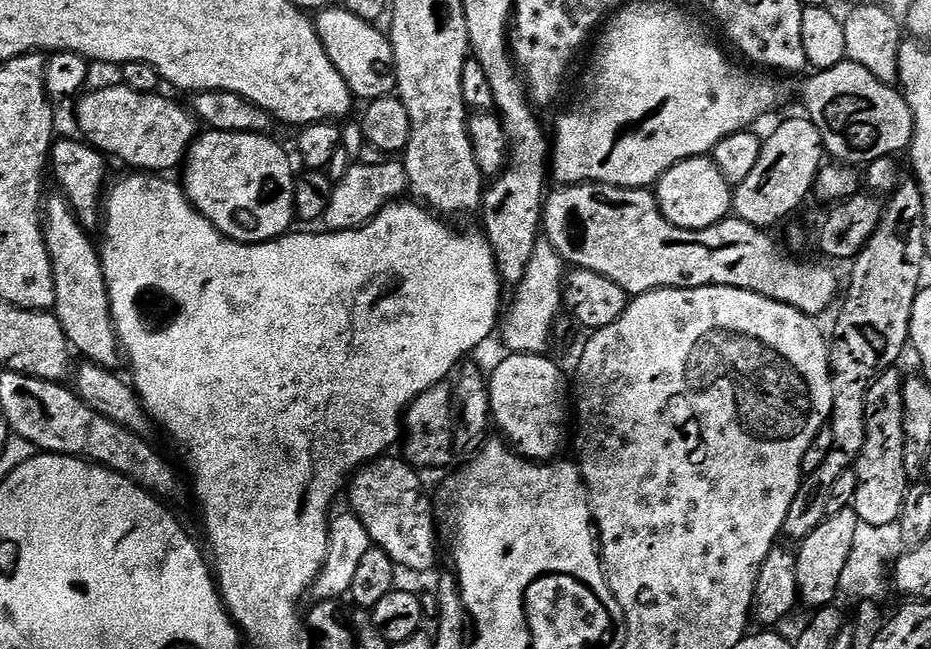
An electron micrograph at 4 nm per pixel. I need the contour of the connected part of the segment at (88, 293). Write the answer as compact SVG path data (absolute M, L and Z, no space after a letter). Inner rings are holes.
M62 194L49 195L42 208L42 223L44 226L44 241L52 259L54 270L54 290L56 291L56 307L54 315L62 322L62 330L69 344L77 353L84 355L85 361L101 364L104 368L115 369L116 352L118 356L118 341L116 327L112 324L112 307L108 301L108 287L104 277L104 267L100 261L97 245L92 245L89 233L78 222L76 212L68 205L68 199Z

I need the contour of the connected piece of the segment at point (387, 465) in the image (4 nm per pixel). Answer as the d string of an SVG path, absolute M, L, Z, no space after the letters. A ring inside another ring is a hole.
M385 454L364 465L353 475L346 497L352 503L349 504L350 511L360 519L362 526L366 526L366 534L373 545L386 550L397 569L428 572L436 564L436 524L432 521L432 504L424 493L421 473L407 459L399 459Z

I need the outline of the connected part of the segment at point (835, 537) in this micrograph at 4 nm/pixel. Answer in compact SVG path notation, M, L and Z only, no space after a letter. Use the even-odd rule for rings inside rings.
M853 507L838 510L838 514L827 515L820 525L804 540L799 541L796 553L796 573L800 600L809 604L809 609L827 608L839 591L839 578L845 569L846 560L853 549L854 534L860 520Z

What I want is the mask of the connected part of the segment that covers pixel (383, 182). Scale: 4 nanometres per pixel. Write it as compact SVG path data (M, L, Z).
M361 145L358 152L358 160L361 164L353 163L346 170L346 174L341 180L335 181L330 206L326 206L326 214L322 221L323 227L330 232L341 232L351 228L360 228L363 224L368 224L376 217L387 204L399 201L403 192L409 191L408 175L404 169L403 163L396 158L388 158L387 153L376 150L368 145Z

